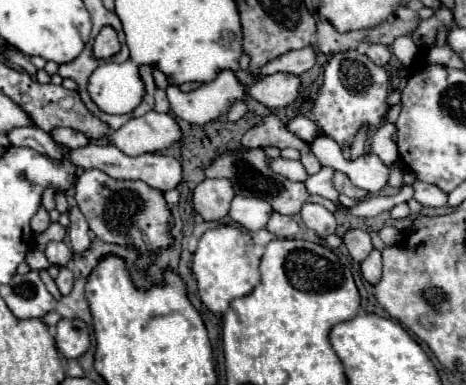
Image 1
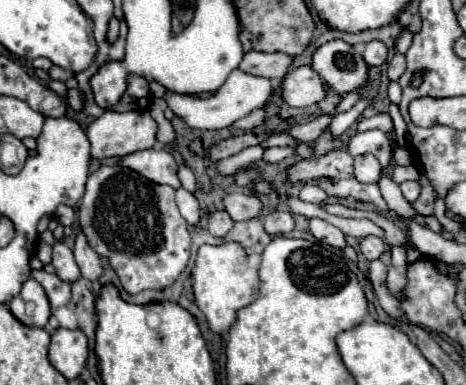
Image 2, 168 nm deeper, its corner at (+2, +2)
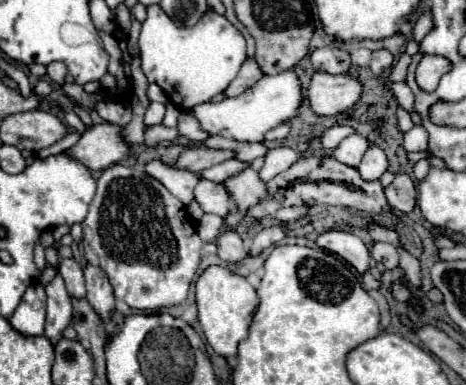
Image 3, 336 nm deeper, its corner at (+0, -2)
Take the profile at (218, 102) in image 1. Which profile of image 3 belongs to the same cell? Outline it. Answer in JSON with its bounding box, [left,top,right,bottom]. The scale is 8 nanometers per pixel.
[192,70,300,142]

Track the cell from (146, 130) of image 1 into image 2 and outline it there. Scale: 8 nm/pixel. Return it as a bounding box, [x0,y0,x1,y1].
[86,112,158,160]

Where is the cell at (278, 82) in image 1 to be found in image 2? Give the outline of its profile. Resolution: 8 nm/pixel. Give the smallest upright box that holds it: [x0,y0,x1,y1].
[282,66,326,108]

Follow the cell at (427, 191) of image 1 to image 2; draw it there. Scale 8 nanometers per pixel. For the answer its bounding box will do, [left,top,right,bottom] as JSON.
[400,182,420,202]

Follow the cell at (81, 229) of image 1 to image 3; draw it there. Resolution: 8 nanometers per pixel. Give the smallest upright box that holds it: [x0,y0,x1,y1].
[84,264,114,320]

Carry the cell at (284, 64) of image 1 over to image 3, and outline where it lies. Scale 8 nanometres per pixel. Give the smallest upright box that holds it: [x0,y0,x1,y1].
[224,58,264,96]

